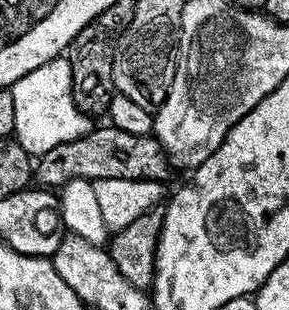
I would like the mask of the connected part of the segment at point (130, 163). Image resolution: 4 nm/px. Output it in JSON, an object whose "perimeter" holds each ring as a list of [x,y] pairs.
{"perimeter":[[[110,125],[96,126],[87,134],[73,141],[65,141],[45,154],[38,156],[33,167],[33,175],[40,179],[47,189],[62,189],[66,183],[74,179],[153,179],[167,181],[173,172],[173,164],[167,158],[154,134],[138,135],[125,133],[125,129],[117,129]]]}

